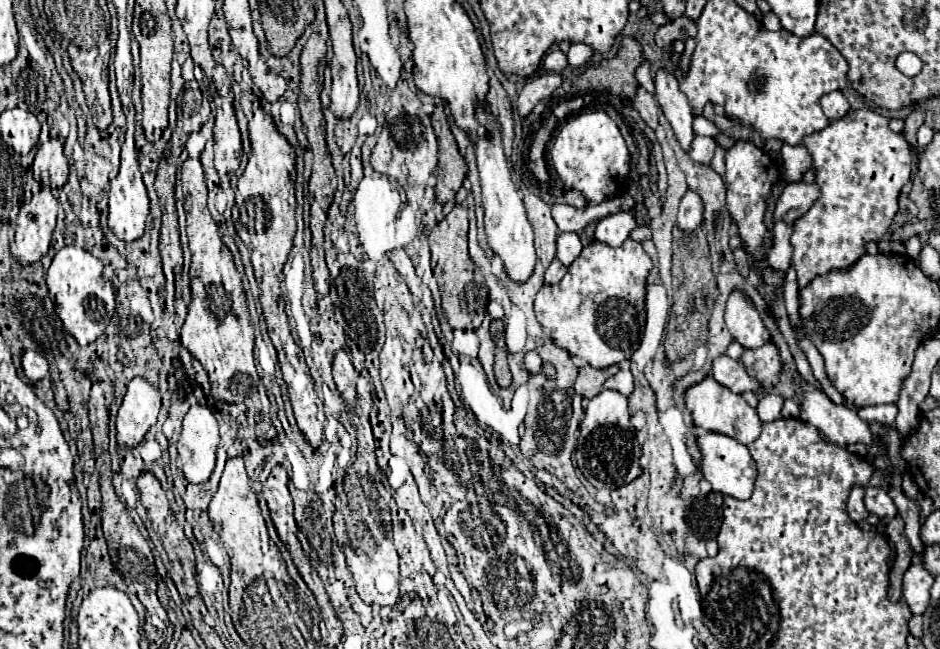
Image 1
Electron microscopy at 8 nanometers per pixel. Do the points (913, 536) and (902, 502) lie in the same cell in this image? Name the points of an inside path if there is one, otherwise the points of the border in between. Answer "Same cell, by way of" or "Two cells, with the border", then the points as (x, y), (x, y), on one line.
Same cell, by way of (908, 519)

